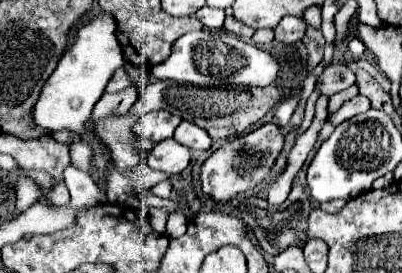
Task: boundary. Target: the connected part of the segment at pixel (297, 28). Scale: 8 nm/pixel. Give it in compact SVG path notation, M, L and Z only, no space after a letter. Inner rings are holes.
M286 16L280 20L280 24L274 29L275 39L282 44L296 44L304 38L306 34L306 24L302 18L296 16Z

